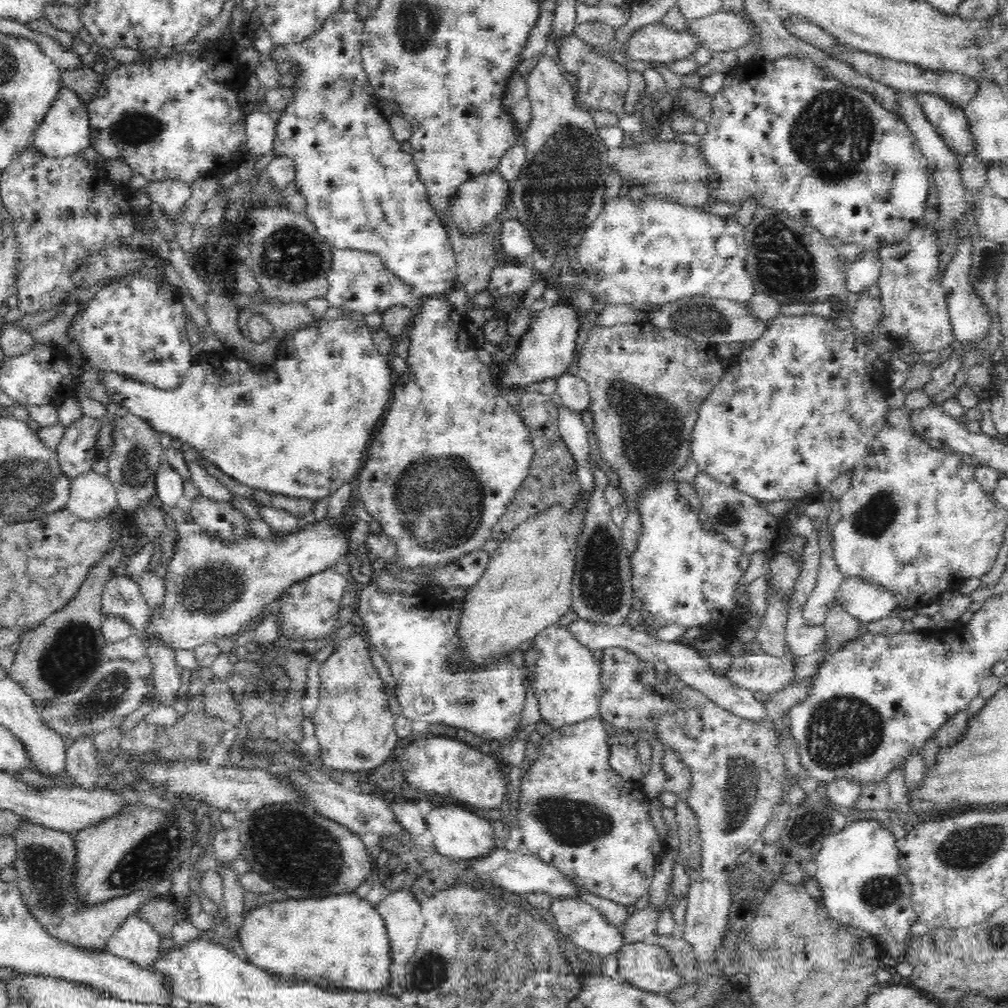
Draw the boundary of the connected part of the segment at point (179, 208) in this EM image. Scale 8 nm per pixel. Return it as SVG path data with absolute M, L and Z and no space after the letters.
M180 179L152 181L145 189L151 201L164 209L168 217L176 218L184 210L186 202L192 198L192 183Z

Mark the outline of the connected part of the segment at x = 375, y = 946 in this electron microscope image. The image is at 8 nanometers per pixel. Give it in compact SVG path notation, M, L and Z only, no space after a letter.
M352 894L326 898L322 895L320 900L292 900L275 895L262 908L245 913L239 923L239 939L247 952L247 961L273 972L286 986L310 984L322 990L342 987L354 991L382 991L392 984L390 966L395 960L388 927L380 911L366 897Z

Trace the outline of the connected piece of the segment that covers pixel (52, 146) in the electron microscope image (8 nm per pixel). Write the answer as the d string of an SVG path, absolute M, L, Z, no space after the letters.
M61 82L54 102L43 117L40 128L35 132L33 145L46 156L72 156L92 146L92 125L88 102L82 100L73 88Z

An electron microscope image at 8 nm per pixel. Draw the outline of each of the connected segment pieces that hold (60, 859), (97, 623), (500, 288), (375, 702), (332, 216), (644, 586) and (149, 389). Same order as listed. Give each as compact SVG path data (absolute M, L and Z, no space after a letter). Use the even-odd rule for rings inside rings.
M22 818L14 828L13 835L17 842L15 862L19 872L16 883L33 917L42 925L46 935L56 940L89 951L104 951L107 941L118 930L118 926L151 896L151 890L144 887L130 896L121 896L110 903L80 912L69 892L74 878L74 834Z
M116 544L113 553L106 554L94 564L93 571L90 570L77 595L62 610L50 615L38 628L21 632L20 650L7 674L39 708L56 698L78 692L105 661L102 595L106 582L121 568L124 554L124 548Z
M499 262L493 270L489 284L489 292L496 298L511 293L523 296L538 278L532 265L510 265Z
M357 629L352 637L342 635L338 642L338 652L332 654L320 668L321 703L312 719L321 748L320 763L337 771L342 770L346 774L364 774L380 768L390 758L396 742L400 739L396 733L397 716L390 711L386 686L373 667L368 645L360 633ZM346 678L356 678L356 684L354 680L346 682ZM350 686L358 686L358 702L366 708L358 708L354 720L344 724L336 712L332 716L332 710L326 706L326 700L346 692Z
M338 10L325 20L322 29L312 36L311 39L305 40L304 43L274 46L270 57L276 61L292 60L296 65L296 69L293 68L292 70L297 74L296 82L293 86L297 88L297 93L295 99L285 108L282 118L277 122L277 137L274 148L277 155L285 154L295 160L297 171L295 182L299 187L299 192L306 195L306 199L308 199L306 212L308 212L310 219L317 226L318 233L328 240L328 243L335 250L348 249L350 251L368 252L378 255L392 272L395 272L406 284L412 285L417 292L427 296L448 294L453 288L454 280L458 276L457 256L450 241L448 226L430 207L427 187L420 181L417 167L413 161L413 155L400 149L401 143L394 138L390 121L382 116L376 108L368 108L368 102L376 102L376 100L374 100L374 87L370 86L361 59L361 36L364 27L365 19L355 10Z
M673 479L646 484L646 488L636 490L633 502L641 524L638 550L631 560L633 594L644 602L644 608L652 613L658 627L715 623L718 630L727 628L733 623L738 581L748 568L750 557L734 549L718 532L702 528L703 516L692 510L689 500L678 491L678 482Z
M320 318L319 322L302 328L294 336L284 338L280 342L280 346L278 346L278 358L270 366L246 362L240 356L236 356L234 350L230 350L229 346L223 344L220 344L211 352L198 350L190 368L186 370L182 377L182 382L176 388L156 388L154 385L140 383L115 372L103 372L100 377L104 380L111 400L127 406L134 414L147 419L150 426L159 434L167 432L173 438L179 438L184 447L192 447L197 450L205 460L216 465L220 471L228 475L232 480L256 490L289 495L298 499L307 498L315 502L334 494L346 482L355 482L367 459L372 442L372 434L374 434L376 426L380 424L380 420L382 420L382 416L384 416L384 412L386 412L386 408L388 408L388 404L392 400L395 373L390 364L390 357L380 354L376 346L374 346L373 330L365 322L354 322L350 318L338 318L338 320Z

